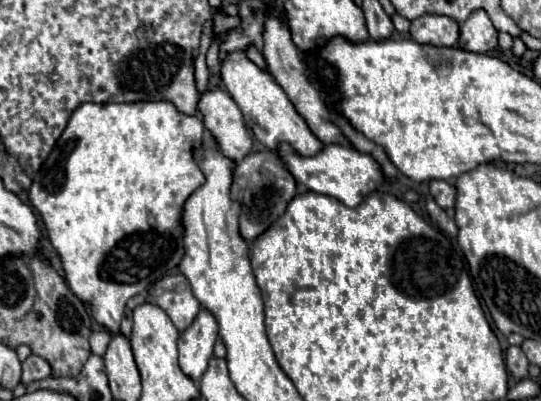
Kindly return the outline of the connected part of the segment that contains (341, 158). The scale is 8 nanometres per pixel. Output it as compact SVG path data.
M282 142L278 146L278 156L284 162L284 166L288 168L288 172L294 176L294 180L298 184L302 184L306 190L312 190L312 192L324 194L324 196L332 196L332 198L340 200L342 204L346 204L348 208L356 208L366 198L366 194L374 192L384 182L384 174L380 170L378 162L372 156L362 154L350 146L328 144L314 156L302 156L290 144Z

